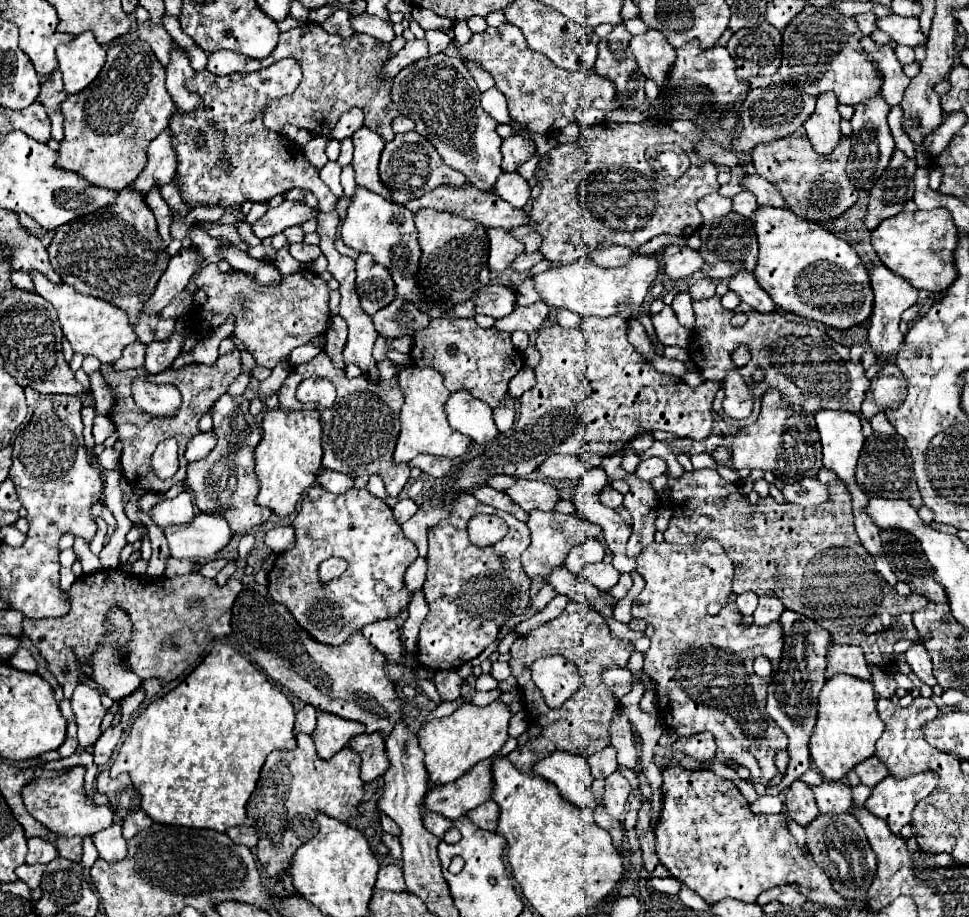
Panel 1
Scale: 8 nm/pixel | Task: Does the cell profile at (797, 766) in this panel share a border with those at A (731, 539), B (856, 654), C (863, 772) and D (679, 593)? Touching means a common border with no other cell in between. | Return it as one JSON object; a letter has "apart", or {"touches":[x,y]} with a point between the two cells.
{"A":{"touches":[814,621]},"B":{"touches":[827,660]},"C":"apart","D":{"touches":[772,716]}}

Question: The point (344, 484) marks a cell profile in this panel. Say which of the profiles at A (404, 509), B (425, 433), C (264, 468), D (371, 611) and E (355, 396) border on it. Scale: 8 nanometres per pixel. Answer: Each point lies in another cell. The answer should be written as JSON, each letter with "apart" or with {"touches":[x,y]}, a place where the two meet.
{"A":"apart","B":"apart","C":{"touches":[316,474]},"D":{"touches":[331,491]},"E":{"touches":[338,471]}}

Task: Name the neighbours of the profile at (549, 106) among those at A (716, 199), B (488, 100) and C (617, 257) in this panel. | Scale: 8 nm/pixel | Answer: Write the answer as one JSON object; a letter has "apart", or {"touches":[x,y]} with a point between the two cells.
{"A":"apart","B":{"touches":[506,103]},"C":"apart"}

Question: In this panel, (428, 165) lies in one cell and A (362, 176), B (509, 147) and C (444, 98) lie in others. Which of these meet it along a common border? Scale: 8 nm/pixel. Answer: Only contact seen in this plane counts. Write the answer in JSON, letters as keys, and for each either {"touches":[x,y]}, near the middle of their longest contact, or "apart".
{"A":{"touches":[380,176]},"B":"apart","C":{"touches":[441,155]}}

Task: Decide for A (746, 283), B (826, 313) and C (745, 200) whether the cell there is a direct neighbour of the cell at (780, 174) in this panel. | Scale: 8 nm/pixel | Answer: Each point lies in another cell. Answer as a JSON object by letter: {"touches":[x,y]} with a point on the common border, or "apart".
{"A":"apart","B":{"touches":[804,217]},"C":"apart"}

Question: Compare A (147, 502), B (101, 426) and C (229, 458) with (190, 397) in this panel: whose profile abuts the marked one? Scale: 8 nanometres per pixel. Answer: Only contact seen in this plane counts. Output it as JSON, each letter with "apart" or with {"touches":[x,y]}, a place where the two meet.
{"A":{"touches":[155,492]},"B":{"touches":[112,422]},"C":{"touches":[216,400]}}

